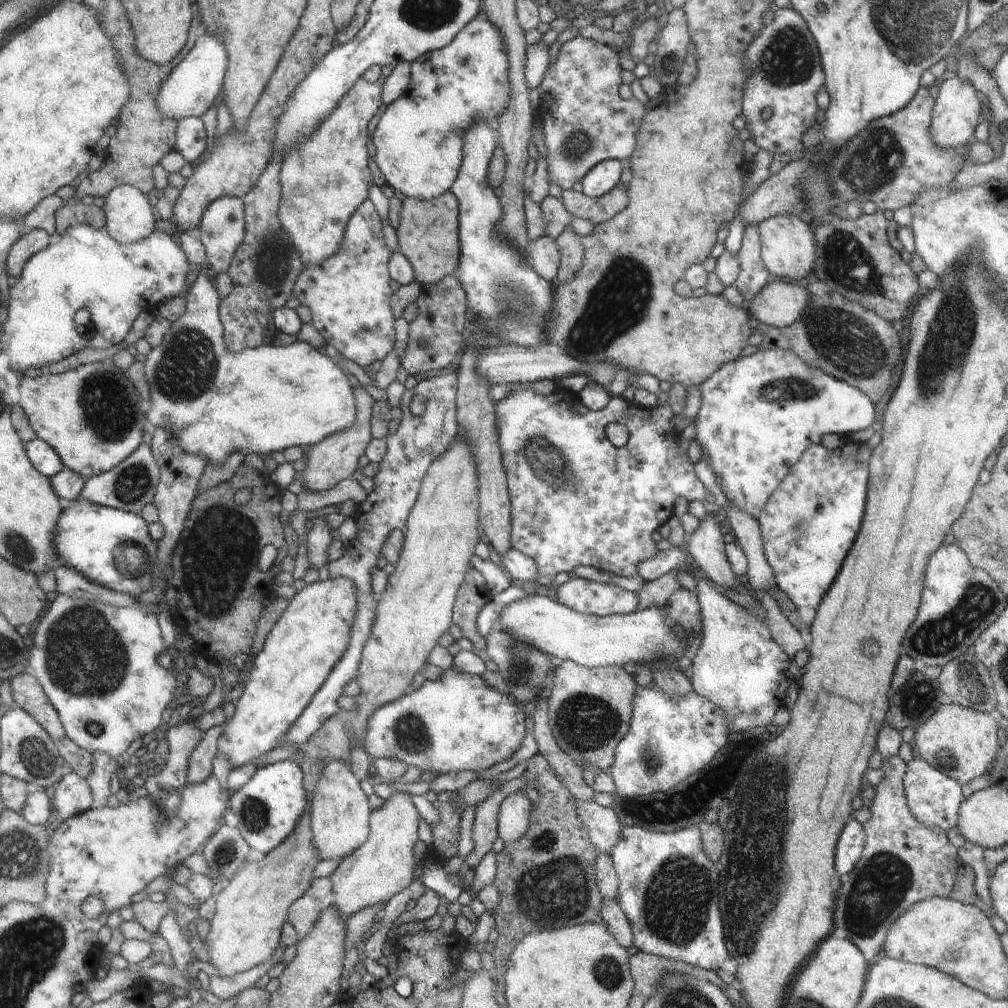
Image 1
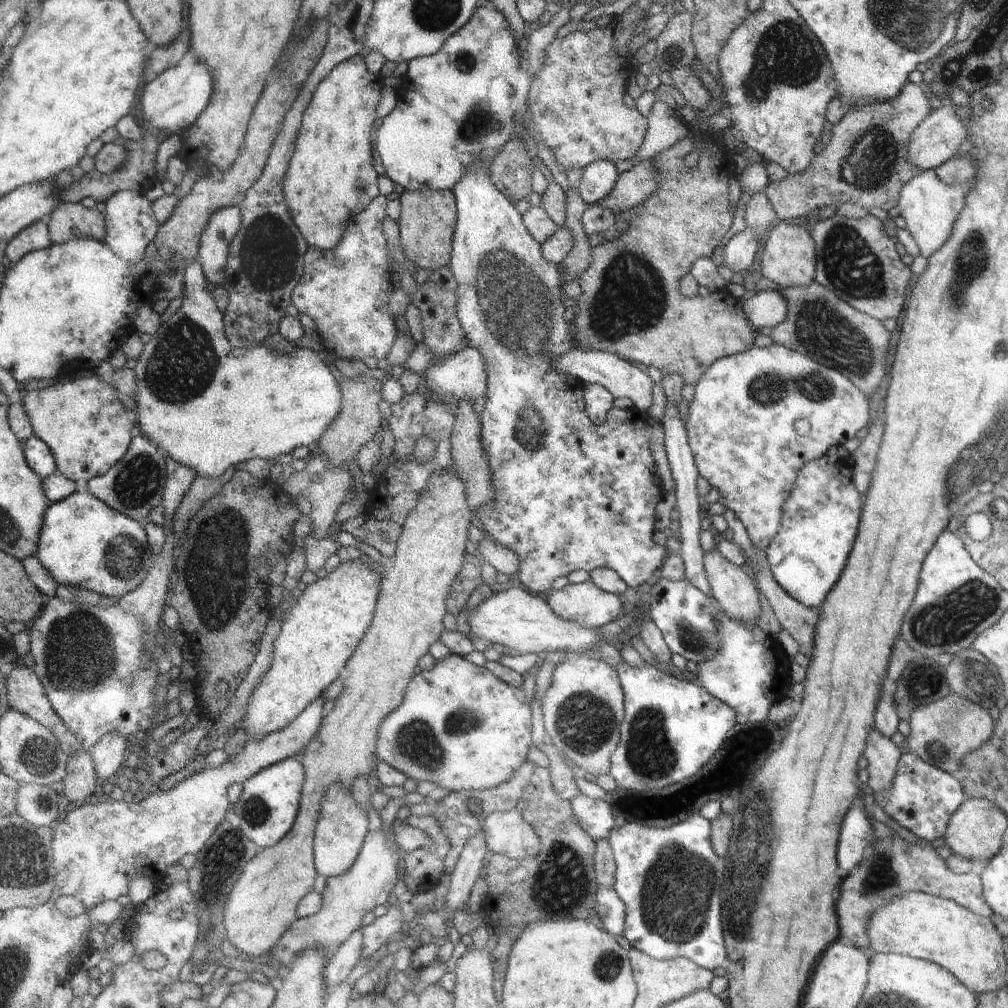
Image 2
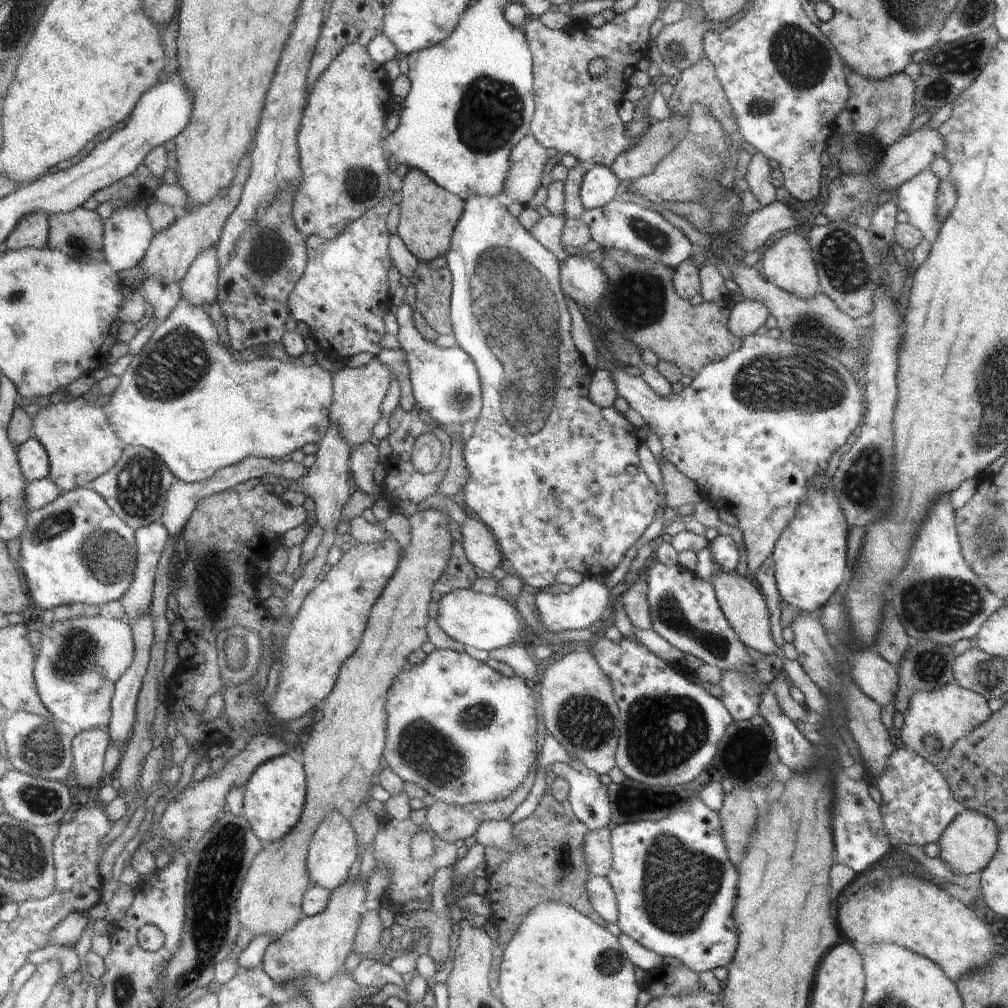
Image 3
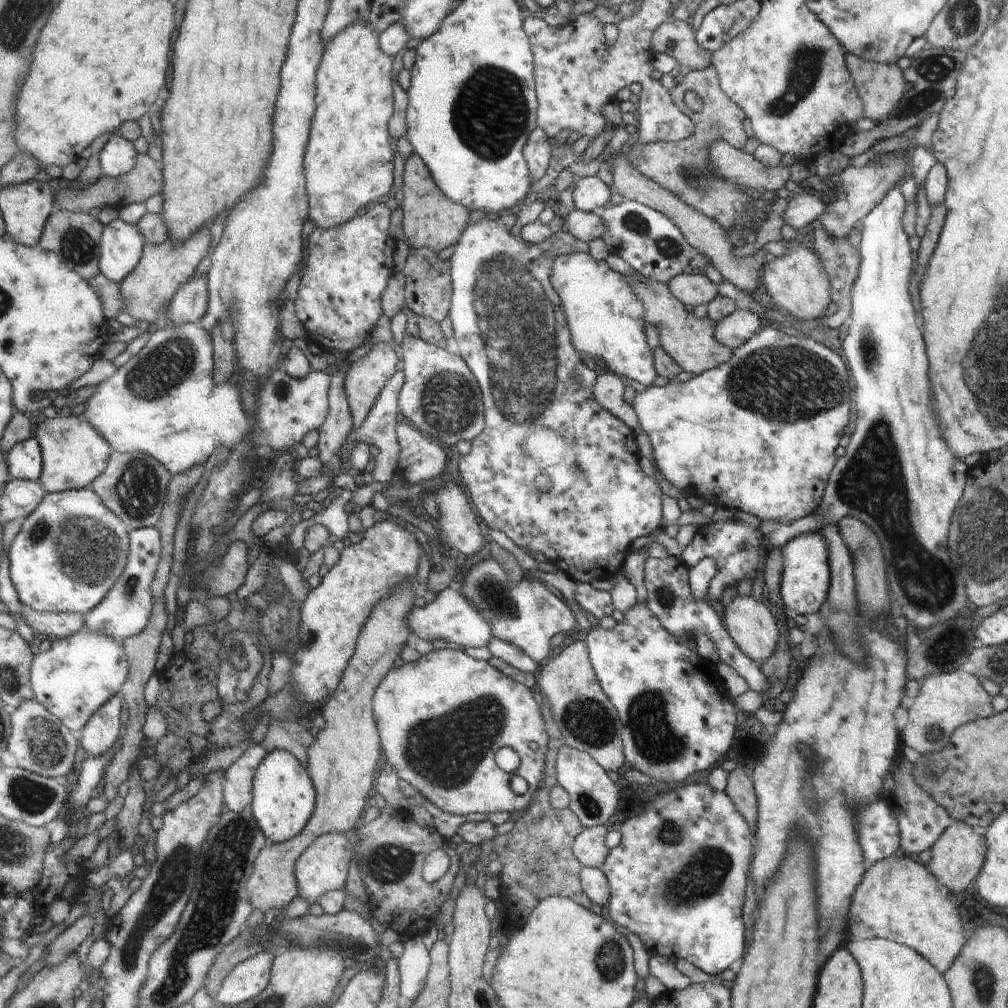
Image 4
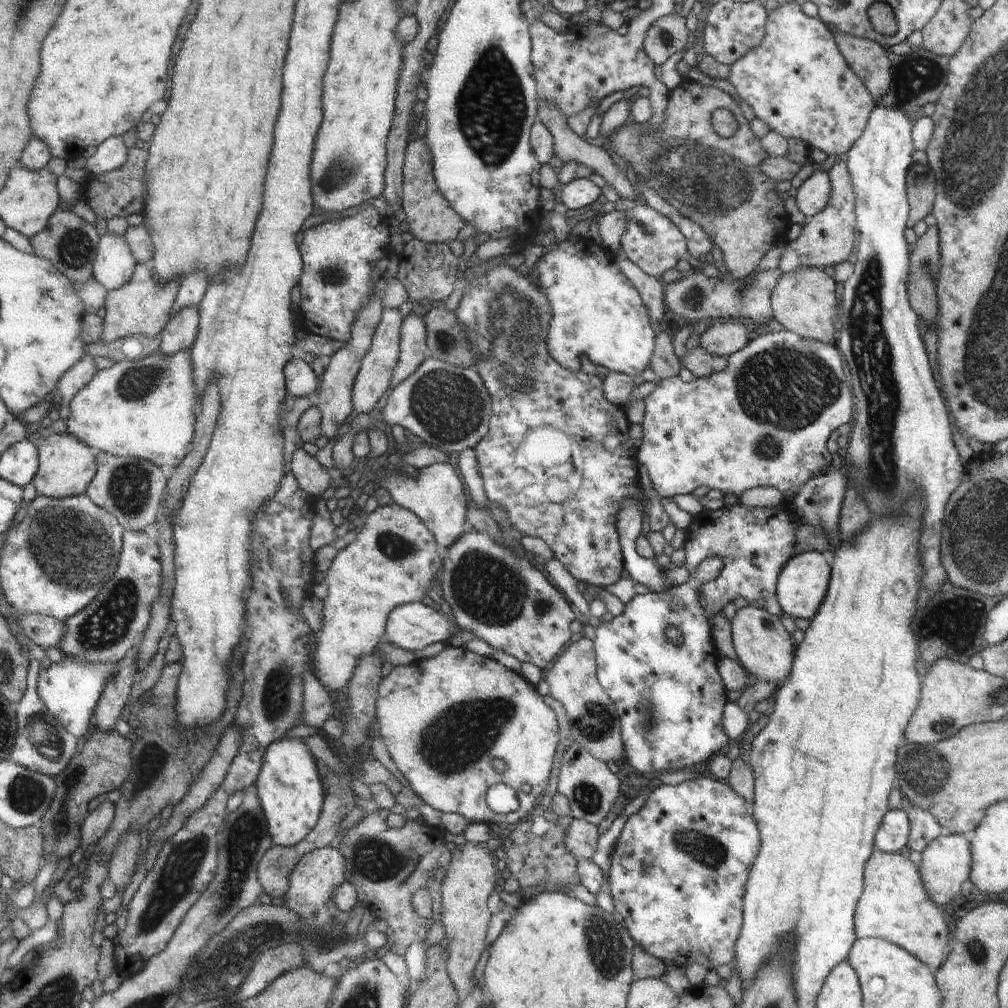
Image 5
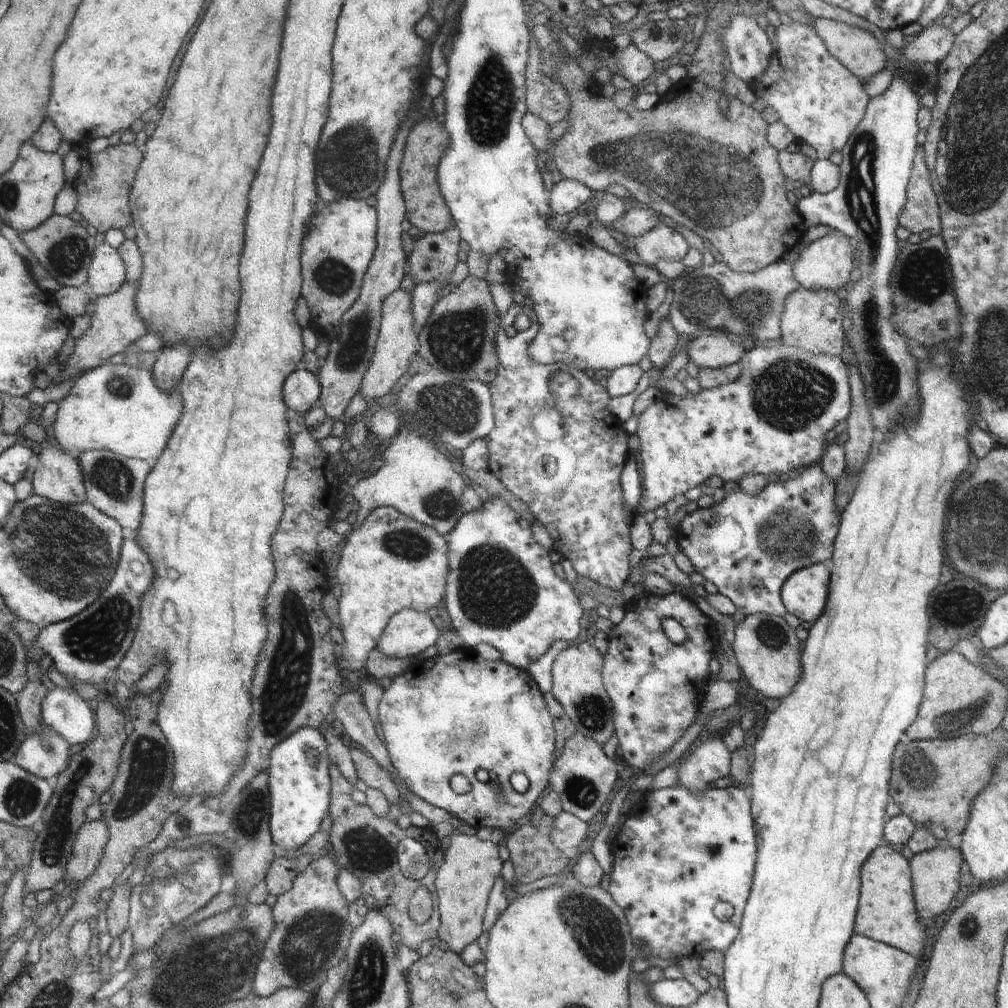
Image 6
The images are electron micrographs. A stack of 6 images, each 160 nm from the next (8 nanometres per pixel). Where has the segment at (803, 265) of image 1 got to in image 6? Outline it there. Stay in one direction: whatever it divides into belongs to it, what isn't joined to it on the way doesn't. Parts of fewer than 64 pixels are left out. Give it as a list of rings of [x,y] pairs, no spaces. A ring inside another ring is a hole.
[[[830,289],[809,291],[795,290],[786,300],[786,309],[782,316],[782,337],[788,346],[798,346],[812,354],[847,355],[844,350],[844,330],[842,330],[842,309],[840,298]]]

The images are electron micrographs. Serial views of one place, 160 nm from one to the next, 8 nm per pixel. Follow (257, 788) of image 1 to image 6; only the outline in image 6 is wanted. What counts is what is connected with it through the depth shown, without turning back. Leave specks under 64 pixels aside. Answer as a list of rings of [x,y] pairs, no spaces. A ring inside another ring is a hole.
[[[304,727],[271,750],[269,785],[272,793],[271,829],[275,843],[284,850],[300,848],[322,824],[330,802],[330,760],[318,729]]]

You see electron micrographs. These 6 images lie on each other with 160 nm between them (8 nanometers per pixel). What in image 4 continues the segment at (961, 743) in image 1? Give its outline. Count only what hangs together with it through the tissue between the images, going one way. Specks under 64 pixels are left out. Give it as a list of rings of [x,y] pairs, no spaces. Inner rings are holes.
[[[961,668],[927,676],[921,681],[919,695],[908,709],[908,724],[902,730],[904,744],[920,754],[930,755],[941,751],[951,742],[951,734],[960,725],[993,715],[990,700],[992,698],[976,677]]]

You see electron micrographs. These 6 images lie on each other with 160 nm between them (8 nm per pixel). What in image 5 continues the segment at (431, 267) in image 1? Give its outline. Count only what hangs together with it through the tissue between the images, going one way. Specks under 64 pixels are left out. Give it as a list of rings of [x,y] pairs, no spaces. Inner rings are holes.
[[[412,136],[405,148],[403,168],[403,204],[406,221],[409,224],[409,238],[420,239],[425,243],[450,242],[458,236],[464,226],[462,216],[444,198],[435,181],[434,155],[423,137]]]

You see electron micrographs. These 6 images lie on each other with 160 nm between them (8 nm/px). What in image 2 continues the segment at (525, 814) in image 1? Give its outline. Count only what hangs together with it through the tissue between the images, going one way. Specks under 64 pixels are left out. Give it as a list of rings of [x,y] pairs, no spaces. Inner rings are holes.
[[[517,809],[494,811],[486,817],[482,830],[489,850],[494,853],[520,860],[536,856],[541,849],[539,836]]]

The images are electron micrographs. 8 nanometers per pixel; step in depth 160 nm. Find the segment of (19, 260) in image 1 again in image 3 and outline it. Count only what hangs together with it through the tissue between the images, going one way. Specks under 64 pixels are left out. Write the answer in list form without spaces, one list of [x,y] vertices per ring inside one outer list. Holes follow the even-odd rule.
[[[46,212],[30,214],[7,241],[10,250],[35,247],[44,249],[51,246],[51,222]]]

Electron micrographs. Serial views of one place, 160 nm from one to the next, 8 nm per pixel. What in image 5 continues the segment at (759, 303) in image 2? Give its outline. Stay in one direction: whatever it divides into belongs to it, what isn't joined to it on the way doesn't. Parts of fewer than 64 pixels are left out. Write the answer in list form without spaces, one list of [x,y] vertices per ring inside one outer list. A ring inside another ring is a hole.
[[[716,322],[708,326],[700,337],[700,347],[714,356],[729,358],[752,342],[748,334],[748,324],[742,322]]]

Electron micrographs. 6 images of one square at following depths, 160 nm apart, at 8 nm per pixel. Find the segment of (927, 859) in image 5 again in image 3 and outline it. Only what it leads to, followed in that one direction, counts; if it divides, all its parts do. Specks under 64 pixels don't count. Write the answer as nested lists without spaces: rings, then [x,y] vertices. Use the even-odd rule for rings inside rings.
[[[963,809],[939,839],[940,859],[958,876],[983,873],[998,853],[999,827],[992,818],[978,810]]]

